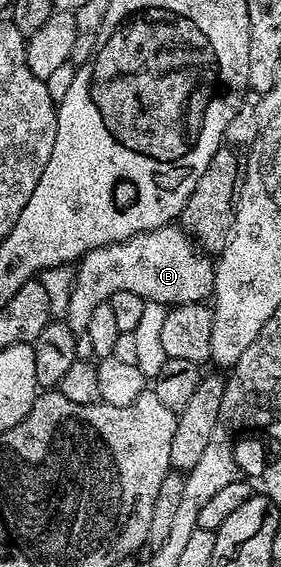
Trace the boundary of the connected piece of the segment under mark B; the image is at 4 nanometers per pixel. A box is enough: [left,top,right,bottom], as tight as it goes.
[65,224,215,336]

